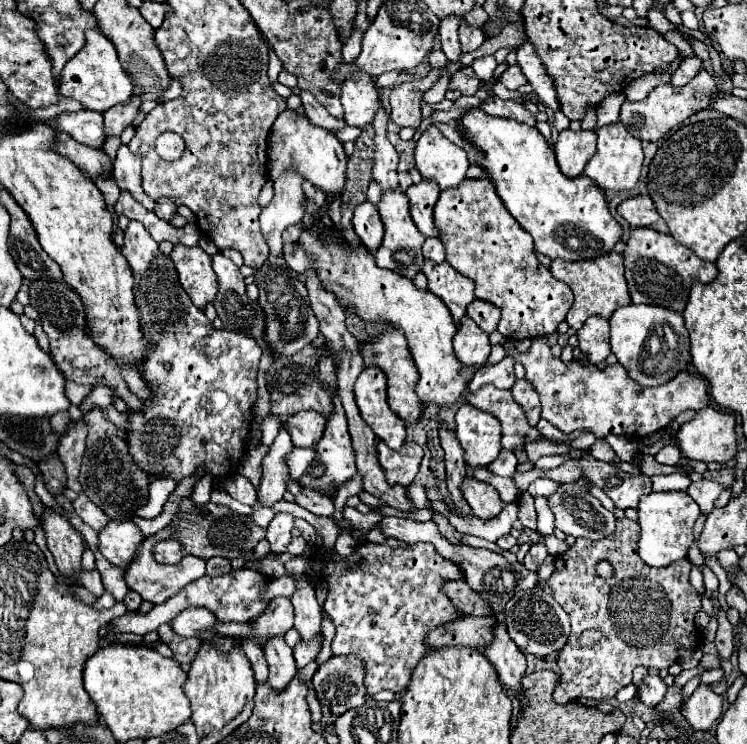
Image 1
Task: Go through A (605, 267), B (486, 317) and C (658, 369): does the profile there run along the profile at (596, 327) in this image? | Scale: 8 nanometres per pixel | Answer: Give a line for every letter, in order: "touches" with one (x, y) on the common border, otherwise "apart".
A: touches (589, 317)
B: apart
C: touches (610, 335)

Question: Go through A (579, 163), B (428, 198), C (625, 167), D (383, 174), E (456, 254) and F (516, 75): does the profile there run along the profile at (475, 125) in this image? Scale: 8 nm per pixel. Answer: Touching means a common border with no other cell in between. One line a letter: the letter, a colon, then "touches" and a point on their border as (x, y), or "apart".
A: touches (560, 168)
B: apart
C: touches (595, 183)
D: apart
E: touches (512, 214)
F: apart

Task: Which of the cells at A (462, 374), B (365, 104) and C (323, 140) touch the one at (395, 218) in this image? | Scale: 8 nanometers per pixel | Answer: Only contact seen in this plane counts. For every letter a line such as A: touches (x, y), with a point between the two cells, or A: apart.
A: touches (390, 270)
B: apart
C: apart

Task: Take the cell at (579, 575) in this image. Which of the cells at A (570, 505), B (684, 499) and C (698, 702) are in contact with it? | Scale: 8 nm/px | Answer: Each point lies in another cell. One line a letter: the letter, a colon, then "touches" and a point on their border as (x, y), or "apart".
A: touches (603, 537)
B: touches (644, 560)
C: apart

